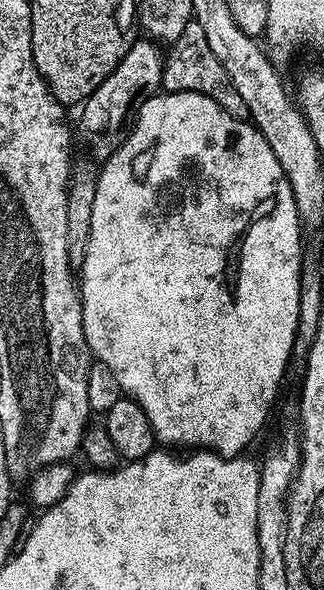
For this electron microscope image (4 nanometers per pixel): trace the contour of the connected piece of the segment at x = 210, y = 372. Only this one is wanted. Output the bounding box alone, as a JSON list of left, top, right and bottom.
[81,91,305,457]

